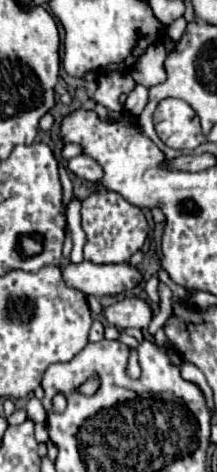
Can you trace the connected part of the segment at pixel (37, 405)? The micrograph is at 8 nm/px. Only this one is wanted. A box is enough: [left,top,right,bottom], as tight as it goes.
[26,397,46,423]

